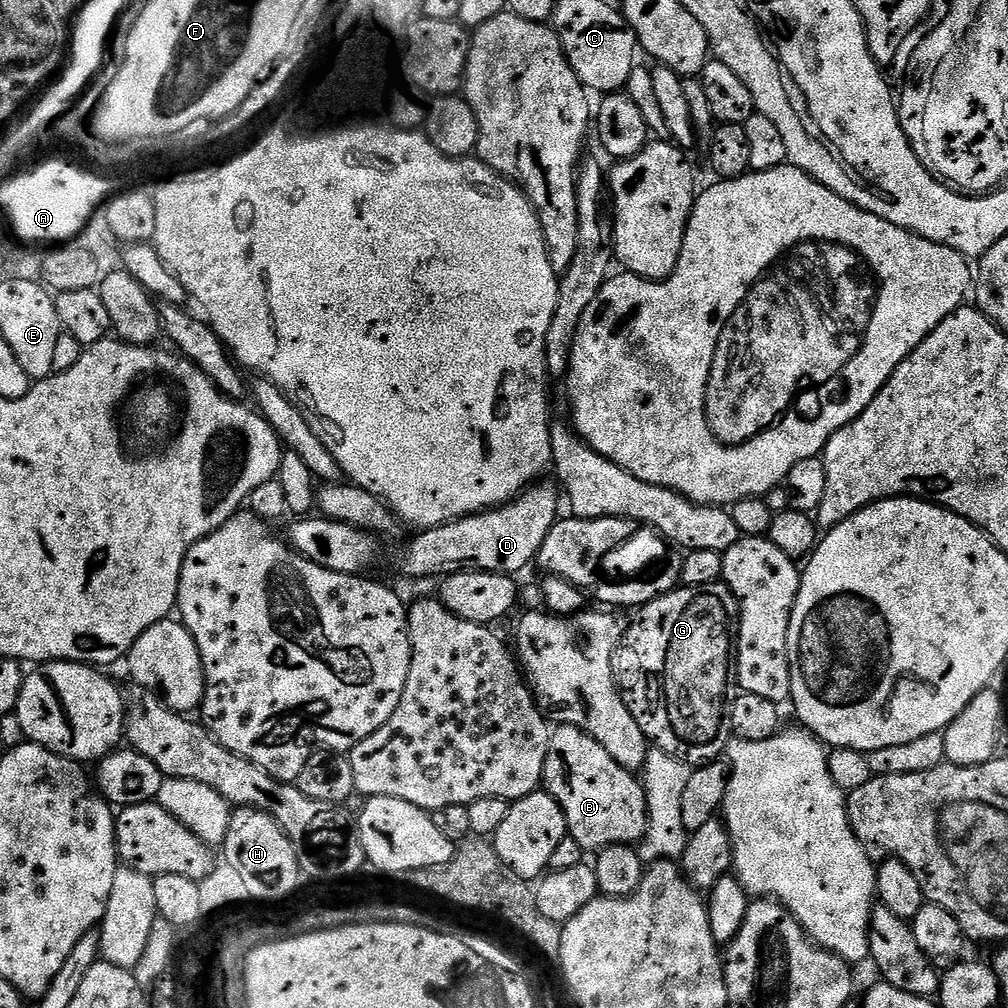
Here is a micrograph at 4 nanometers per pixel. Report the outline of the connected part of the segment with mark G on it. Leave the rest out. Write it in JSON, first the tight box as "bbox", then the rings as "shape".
{"bbox":[612,582,740,766],"shape":[[[717,582],[710,586],[698,586],[697,588],[685,588],[678,586],[672,592],[667,592],[665,596],[659,596],[656,600],[651,600],[649,604],[643,605],[639,609],[640,617],[633,624],[627,625],[623,638],[616,645],[616,652],[612,655],[612,674],[616,678],[616,686],[620,689],[634,722],[642,730],[642,734],[648,739],[649,745],[654,748],[661,748],[666,754],[678,758],[685,766],[703,766],[715,761],[716,756],[725,751],[726,744],[722,739],[716,740],[720,736],[720,723],[723,725],[726,720],[726,700],[724,695],[728,692],[728,680],[730,684],[730,661],[734,656],[734,622],[740,619],[740,609],[736,606],[734,594],[723,582]]]}

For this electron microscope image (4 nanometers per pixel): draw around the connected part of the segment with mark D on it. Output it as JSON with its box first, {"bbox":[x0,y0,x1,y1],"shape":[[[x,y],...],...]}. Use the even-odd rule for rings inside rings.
{"bbox":[400,483,561,578],"shape":[[[544,483],[533,484],[515,500],[509,500],[499,508],[489,508],[487,512],[475,512],[473,516],[451,520],[441,528],[417,531],[400,560],[401,570],[408,576],[436,576],[435,578],[445,575],[444,567],[447,564],[467,566],[482,572],[517,574],[516,572],[522,571],[528,563],[531,565],[535,561],[539,548],[561,515],[561,493]]]}

